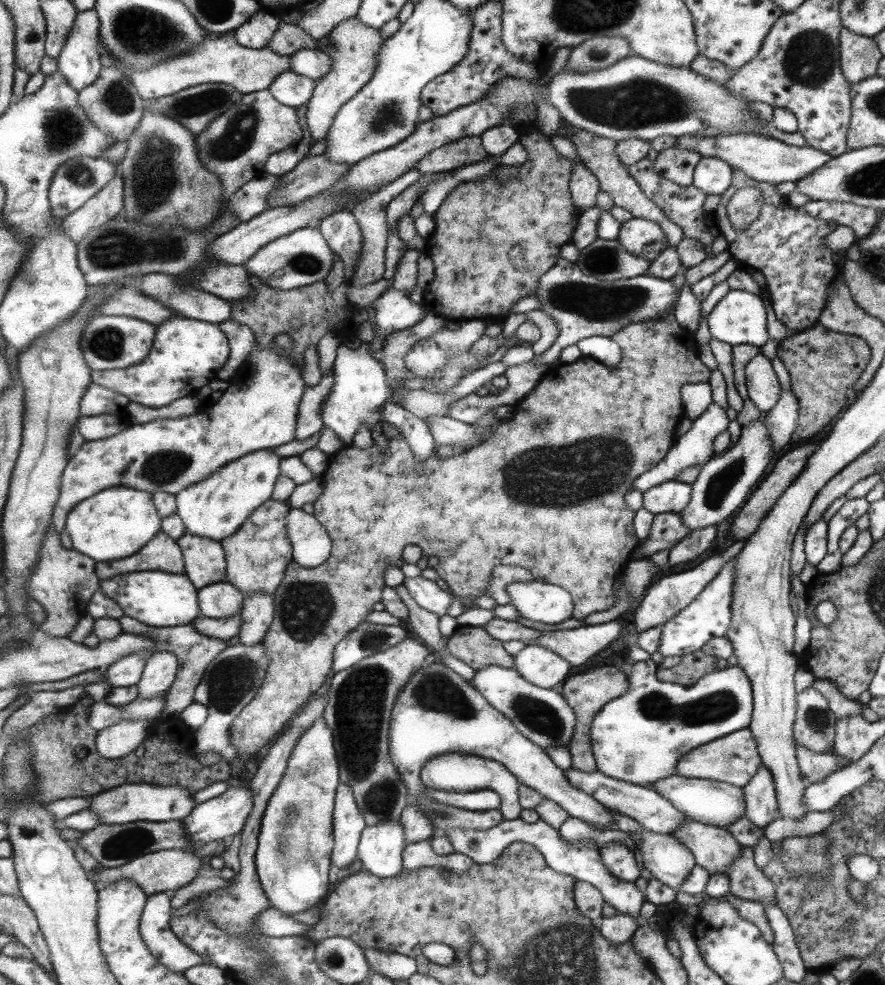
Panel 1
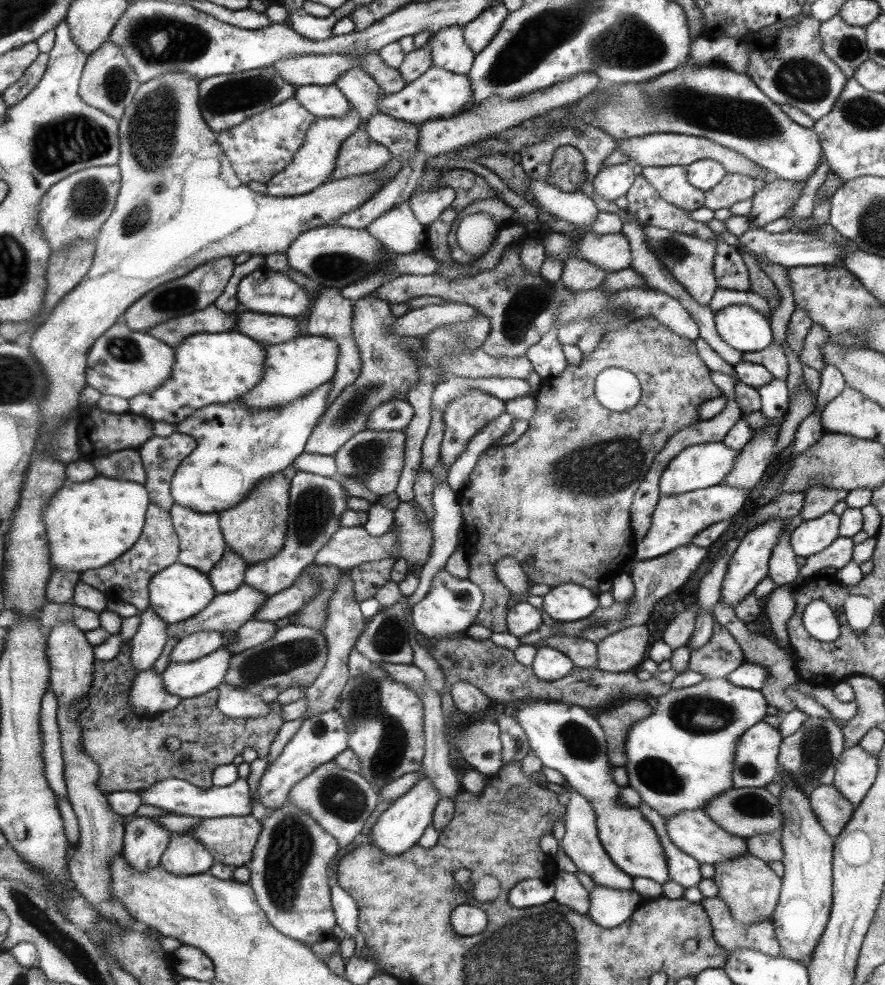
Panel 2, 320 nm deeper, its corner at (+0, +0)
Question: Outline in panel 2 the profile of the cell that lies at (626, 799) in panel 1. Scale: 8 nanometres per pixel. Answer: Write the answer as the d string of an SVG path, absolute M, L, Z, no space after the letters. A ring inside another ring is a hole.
M702 809L683 811L664 818L671 842L683 853L687 853L700 864L719 864L733 860L748 851L747 840L725 832L712 817Z

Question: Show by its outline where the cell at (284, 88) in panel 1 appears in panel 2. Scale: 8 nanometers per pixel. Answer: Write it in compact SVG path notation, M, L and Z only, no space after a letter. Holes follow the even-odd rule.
M333 85L299 86L291 98L317 118L341 118L350 109L347 98Z

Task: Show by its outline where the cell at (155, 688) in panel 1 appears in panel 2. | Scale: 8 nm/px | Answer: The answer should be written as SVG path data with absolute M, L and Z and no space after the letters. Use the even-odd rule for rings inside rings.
M199 631L197 634L185 636L173 651L172 662L196 661L224 647L224 642L222 634L217 631Z

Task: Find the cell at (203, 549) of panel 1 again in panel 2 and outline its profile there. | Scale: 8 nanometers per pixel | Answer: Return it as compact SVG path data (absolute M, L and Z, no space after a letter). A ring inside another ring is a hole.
M181 504L173 505L171 517L180 537L180 564L209 573L227 550L217 513L199 513Z

